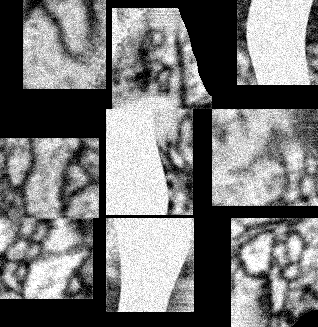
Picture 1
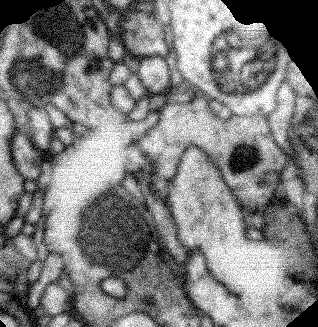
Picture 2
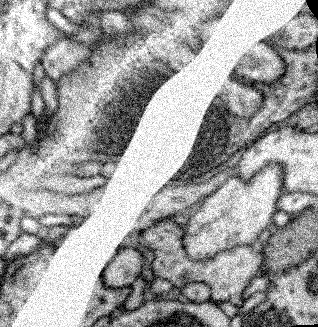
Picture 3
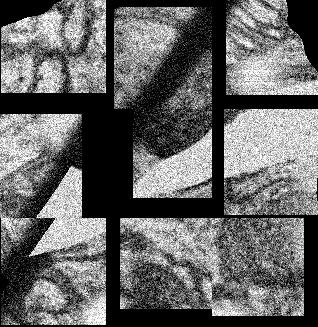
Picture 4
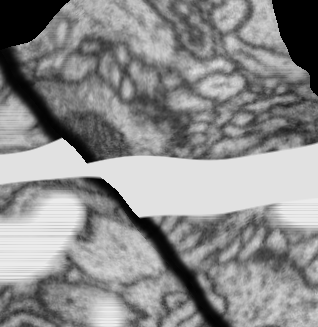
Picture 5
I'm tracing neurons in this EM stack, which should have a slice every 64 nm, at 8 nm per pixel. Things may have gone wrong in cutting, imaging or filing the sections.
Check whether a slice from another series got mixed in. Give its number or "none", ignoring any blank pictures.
4

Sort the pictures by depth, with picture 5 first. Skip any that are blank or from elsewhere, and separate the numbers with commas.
5, 3, 1, 2

